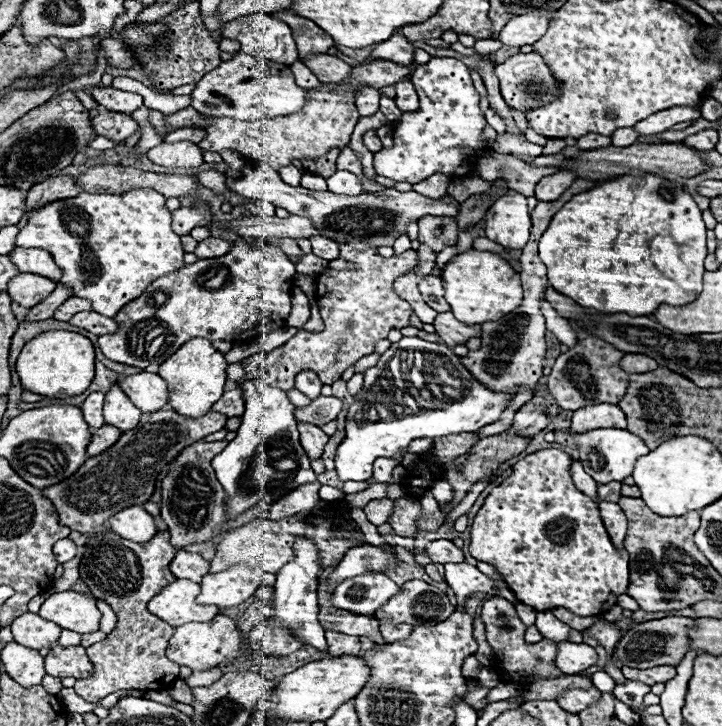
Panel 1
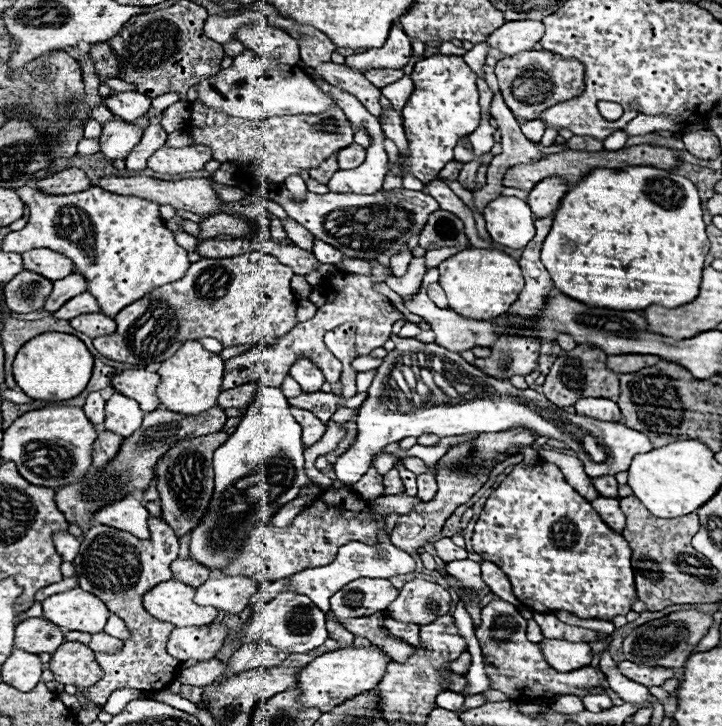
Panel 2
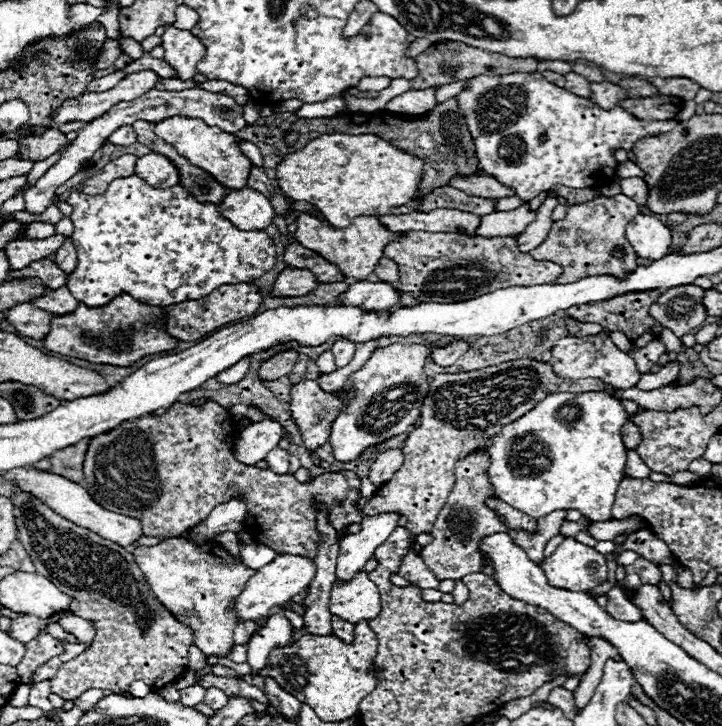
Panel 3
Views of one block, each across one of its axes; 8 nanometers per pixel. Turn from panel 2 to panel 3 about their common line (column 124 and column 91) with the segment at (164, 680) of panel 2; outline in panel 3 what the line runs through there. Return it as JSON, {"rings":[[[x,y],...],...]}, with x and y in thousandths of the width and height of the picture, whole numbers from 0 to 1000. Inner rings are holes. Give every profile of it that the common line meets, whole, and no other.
{"rings":[[[17,667],[17,678],[25,744],[47,774],[50,788],[100,821],[97,843],[127,857],[133,865],[125,890],[89,912],[75,928],[69,937],[72,953],[89,964],[105,964],[125,948],[166,956],[177,950],[183,937],[197,937],[208,948],[241,939],[260,920],[260,893],[269,887],[269,871],[247,857],[208,815],[186,766],[175,755],[80,711],[58,689],[30,678],[22,667]]]}

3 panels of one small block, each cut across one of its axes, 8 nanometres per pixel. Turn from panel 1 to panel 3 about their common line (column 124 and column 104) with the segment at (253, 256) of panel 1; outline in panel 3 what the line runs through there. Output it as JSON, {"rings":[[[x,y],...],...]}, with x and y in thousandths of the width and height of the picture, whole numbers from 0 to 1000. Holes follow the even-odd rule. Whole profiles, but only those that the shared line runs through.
{"rings":[[[175,402],[161,408],[144,424],[122,424],[119,419],[108,419],[102,430],[72,438],[69,457],[61,466],[61,479],[69,485],[155,504],[183,504],[205,488],[233,485],[244,477],[247,468],[230,455],[227,424],[197,419]]]}

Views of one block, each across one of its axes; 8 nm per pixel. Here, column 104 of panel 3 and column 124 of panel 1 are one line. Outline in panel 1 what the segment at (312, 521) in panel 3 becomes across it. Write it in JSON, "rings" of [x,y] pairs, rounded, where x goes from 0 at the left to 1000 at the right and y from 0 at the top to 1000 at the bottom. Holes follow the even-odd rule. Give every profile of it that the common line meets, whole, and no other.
{"rings":[[[219,565],[202,573],[188,590],[172,595],[163,609],[158,609],[141,625],[122,631],[102,656],[61,672],[58,680],[72,689],[83,722],[94,725],[105,733],[150,733],[147,716],[166,705],[169,700],[199,694],[208,689],[216,672],[219,656],[230,647],[230,642],[247,628],[260,612],[280,606],[283,601],[302,595],[313,587],[313,573],[302,573],[302,567],[288,567],[280,576],[258,576],[244,570],[241,565]]]}

